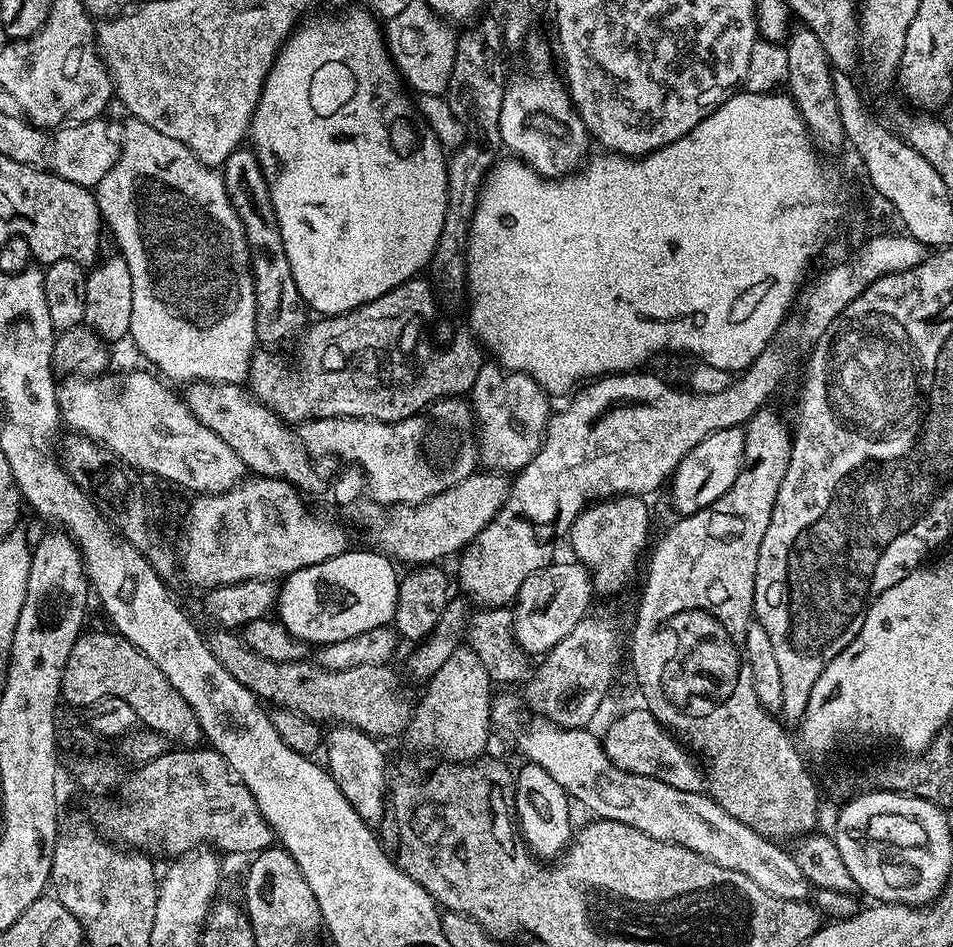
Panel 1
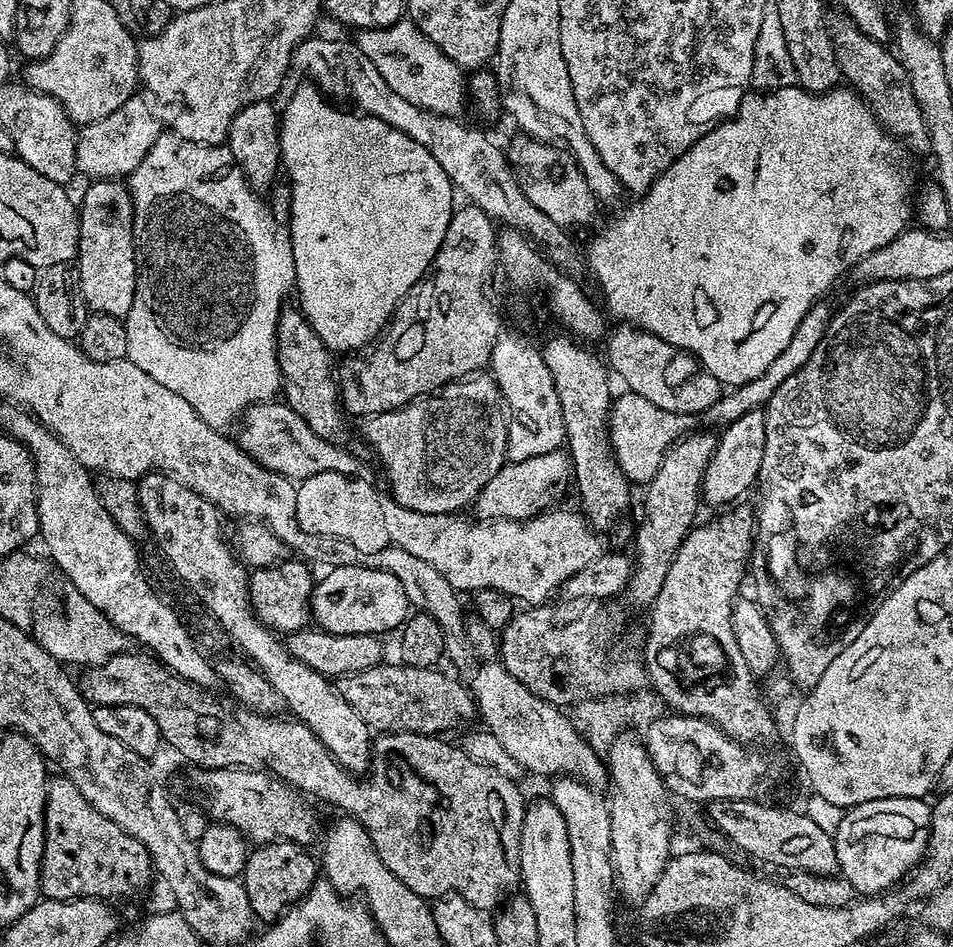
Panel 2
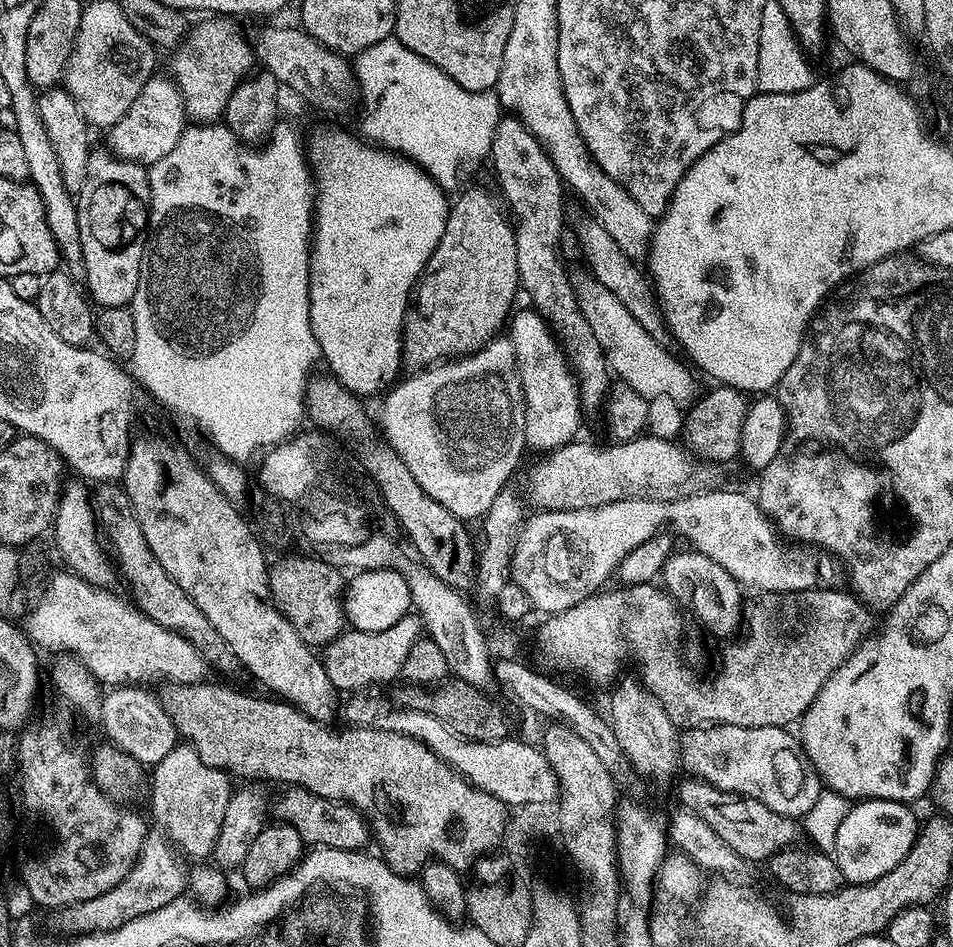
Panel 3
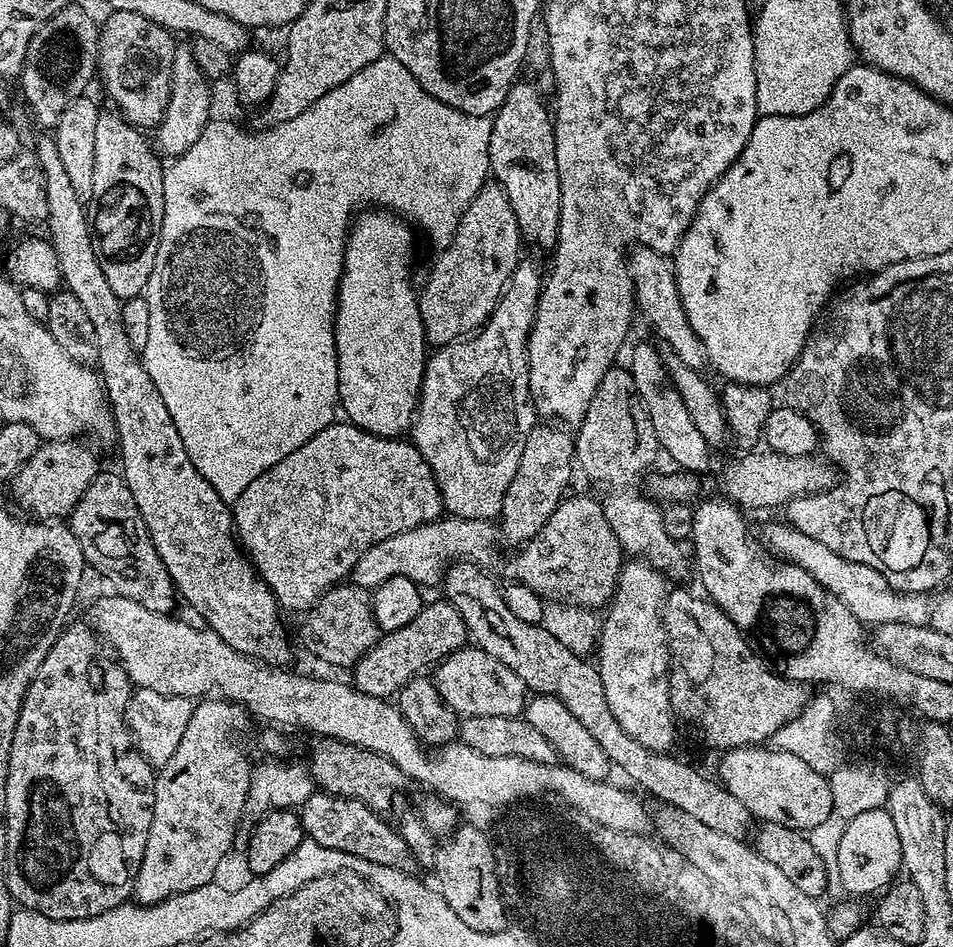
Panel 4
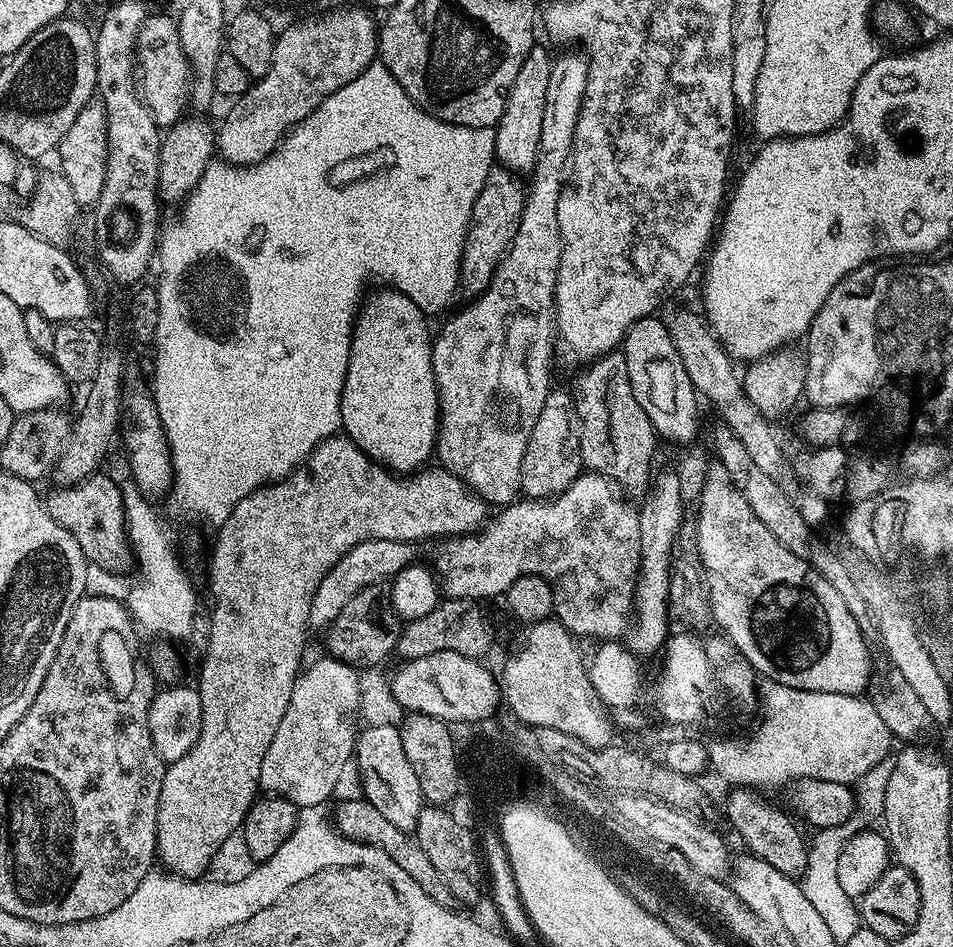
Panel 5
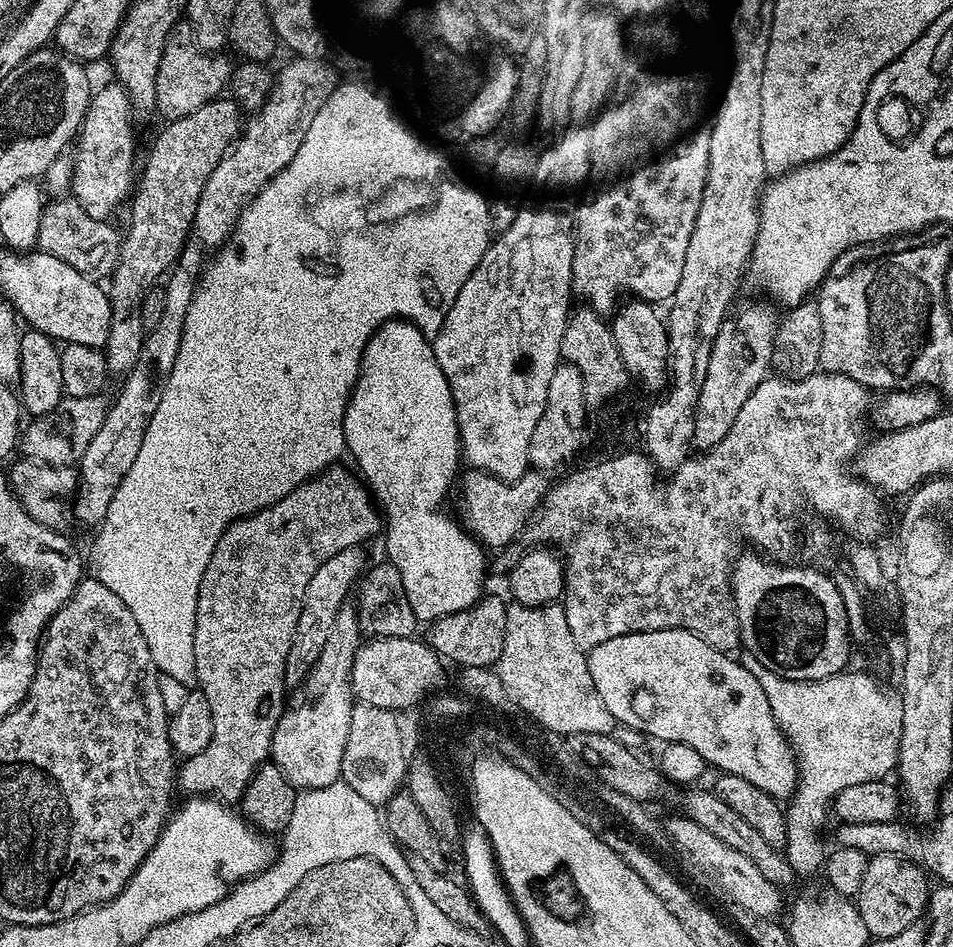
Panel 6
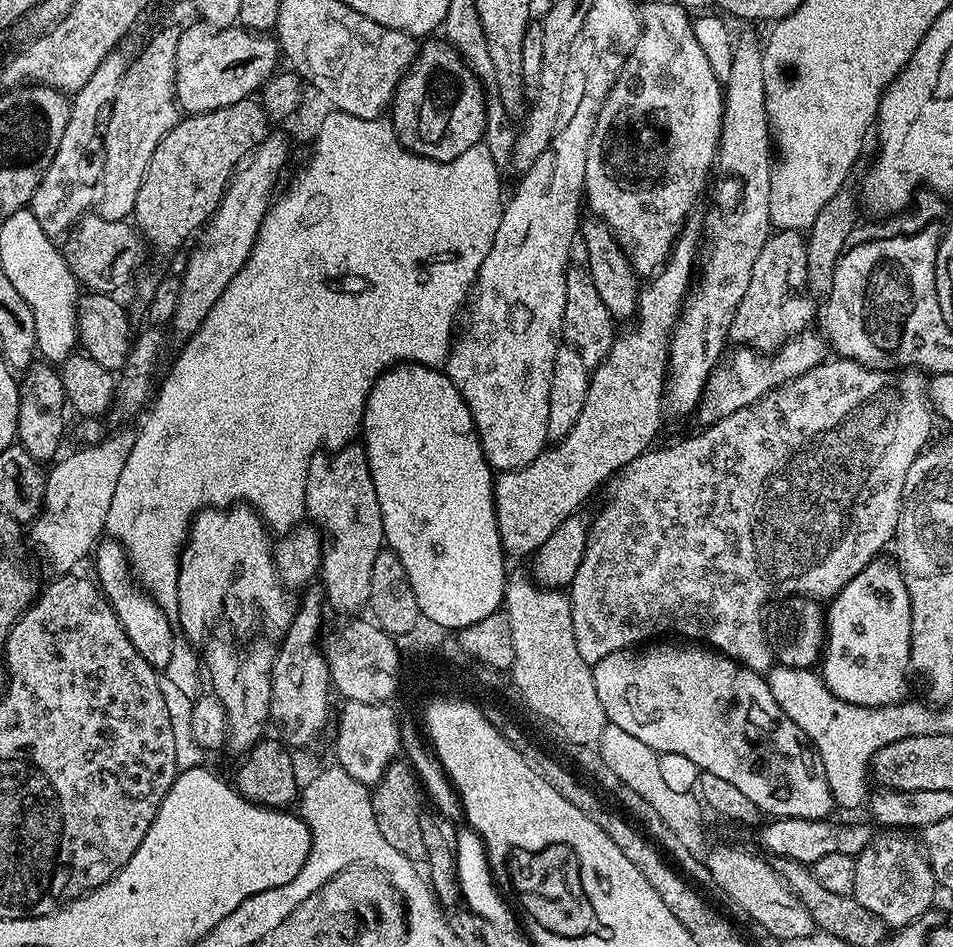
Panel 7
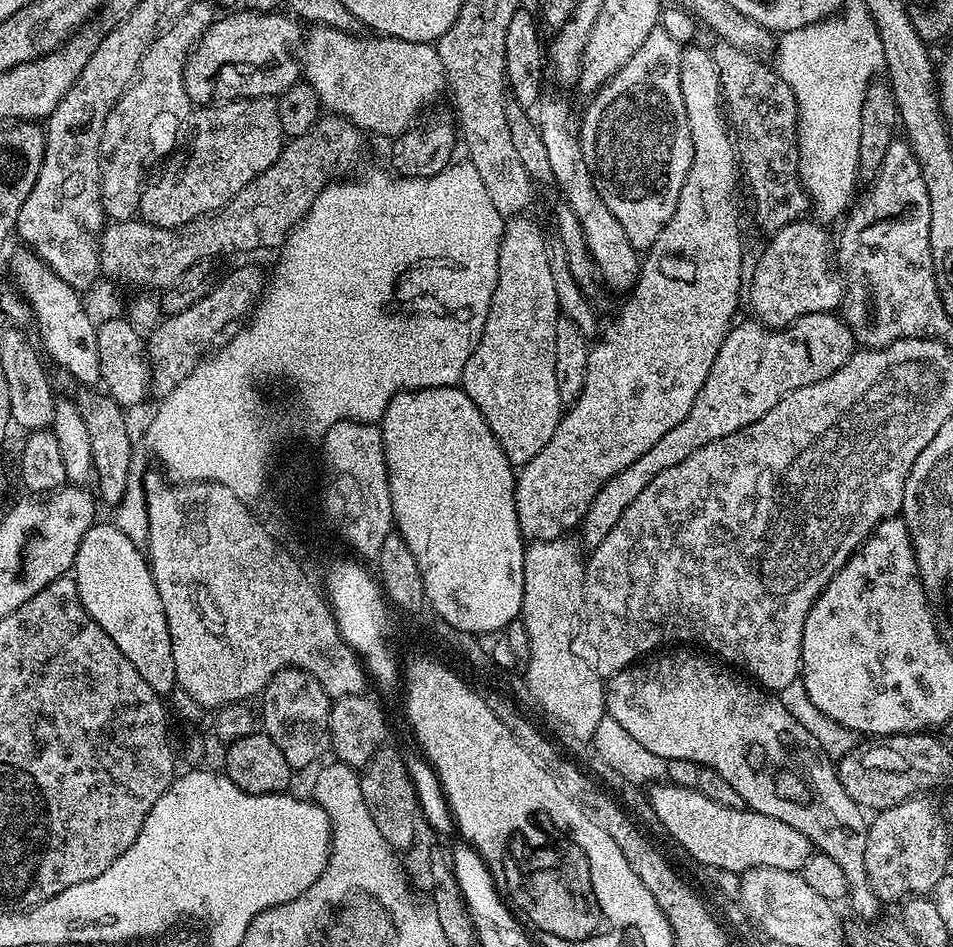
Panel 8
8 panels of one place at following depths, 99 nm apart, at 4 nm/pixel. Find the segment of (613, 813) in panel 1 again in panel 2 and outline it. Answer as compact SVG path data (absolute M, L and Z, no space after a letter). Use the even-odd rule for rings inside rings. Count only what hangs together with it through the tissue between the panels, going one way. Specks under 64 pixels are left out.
M499 661L482 665L474 674L470 691L477 703L485 729L505 747L521 769L542 776L575 776L590 786L607 783L608 771L603 757L576 731L571 719L557 705L534 694Z

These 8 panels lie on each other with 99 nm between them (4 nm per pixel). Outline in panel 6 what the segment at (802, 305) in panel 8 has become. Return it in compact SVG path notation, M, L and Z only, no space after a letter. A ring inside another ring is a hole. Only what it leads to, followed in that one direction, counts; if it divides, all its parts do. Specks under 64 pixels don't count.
M771 303L768 304L746 307L736 318L733 317L731 323L725 322L719 330L718 338L711 348L710 364L707 366L698 406L695 407L692 439L695 451L716 448L718 442L722 442L733 429L743 403L763 380L769 379L768 367L773 367L776 350L778 315L775 312L777 309Z

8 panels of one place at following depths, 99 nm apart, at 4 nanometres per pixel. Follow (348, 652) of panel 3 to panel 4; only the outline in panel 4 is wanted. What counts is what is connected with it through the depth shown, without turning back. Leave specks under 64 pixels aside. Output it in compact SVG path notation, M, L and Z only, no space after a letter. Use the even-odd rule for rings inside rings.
M437 598L433 604L425 603L420 613L406 626L393 632L386 632L376 641L374 647L351 669L351 683L359 690L371 696L392 698L412 679L425 671L424 667L435 666L452 652L459 652L469 643L468 631L462 614L443 598Z

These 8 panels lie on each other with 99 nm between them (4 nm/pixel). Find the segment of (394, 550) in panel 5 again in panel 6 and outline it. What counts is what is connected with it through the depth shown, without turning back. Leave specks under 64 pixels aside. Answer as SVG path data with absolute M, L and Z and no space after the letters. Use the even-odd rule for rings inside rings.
M360 546L338 550L338 554L334 554L334 558L326 558L326 562L318 566L314 578L310 578L310 586L306 586L306 598L302 598L302 614L298 614L298 626L292 635L290 654L284 667L284 678L289 685L299 685L314 666L314 662L318 662L322 646L334 626L334 618L338 618L338 610L349 599L348 591L357 587L365 571L364 550Z

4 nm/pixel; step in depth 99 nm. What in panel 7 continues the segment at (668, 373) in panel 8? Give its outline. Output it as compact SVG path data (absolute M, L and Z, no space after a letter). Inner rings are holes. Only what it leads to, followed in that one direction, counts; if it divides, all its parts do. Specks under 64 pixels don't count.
M692 226L685 227L665 260L664 267L641 287L636 315L625 327L629 328L615 337L609 354L591 373L586 402L582 406L582 414L578 414L578 422L574 422L574 430L570 430L570 434L559 442L545 447L530 466L513 472L502 472L495 477L494 498L496 521L500 527L499 544L509 557L528 558L535 554L538 546L542 546L542 542L546 542L546 538L550 538L550 534L554 534L554 530L566 522L566 518L577 515L583 509L580 507L595 494L599 484L607 485L613 477L624 471L627 464L634 462L634 458L653 447L652 439L660 432L660 419L666 416L664 386L668 378L668 343L698 268L698 249L702 244L702 236L697 229L696 232Z

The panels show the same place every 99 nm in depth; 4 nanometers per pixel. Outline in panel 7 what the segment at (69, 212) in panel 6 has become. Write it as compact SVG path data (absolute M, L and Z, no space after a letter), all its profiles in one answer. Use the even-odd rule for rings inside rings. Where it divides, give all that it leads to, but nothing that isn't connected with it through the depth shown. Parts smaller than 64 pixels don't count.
M85 214L80 217L68 238L69 240L62 244L64 260L68 263L69 270L89 293L119 293L119 288L126 287L128 283L131 285L137 279L136 271L144 264L146 244L131 223L107 220L99 214Z

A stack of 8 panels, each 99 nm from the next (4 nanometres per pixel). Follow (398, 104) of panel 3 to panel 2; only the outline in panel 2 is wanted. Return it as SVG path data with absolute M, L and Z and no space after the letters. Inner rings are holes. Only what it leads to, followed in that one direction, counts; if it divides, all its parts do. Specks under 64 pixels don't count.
M401 18L388 28L361 28L355 33L355 43L374 62L378 74L402 98L414 102L441 116L459 117L460 107L466 104L466 76L454 61L442 54L442 50L426 34L416 29L407 18Z

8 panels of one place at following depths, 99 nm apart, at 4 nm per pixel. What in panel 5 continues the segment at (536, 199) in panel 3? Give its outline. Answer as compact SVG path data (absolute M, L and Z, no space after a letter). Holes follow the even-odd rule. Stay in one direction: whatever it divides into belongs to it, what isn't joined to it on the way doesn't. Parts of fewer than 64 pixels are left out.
M533 46L526 62L522 62L522 70L518 70L518 78L514 78L514 82L508 87L504 113L494 126L496 160L510 172L528 174L535 169L542 142L542 114L546 114L546 102L553 83L553 57L548 57L546 49Z

